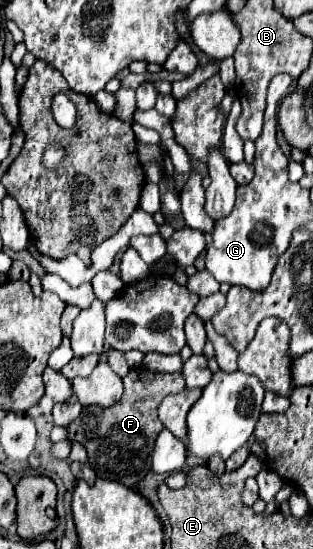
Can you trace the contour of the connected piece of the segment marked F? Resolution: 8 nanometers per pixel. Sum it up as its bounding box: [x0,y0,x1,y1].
[68,369,184,487]

